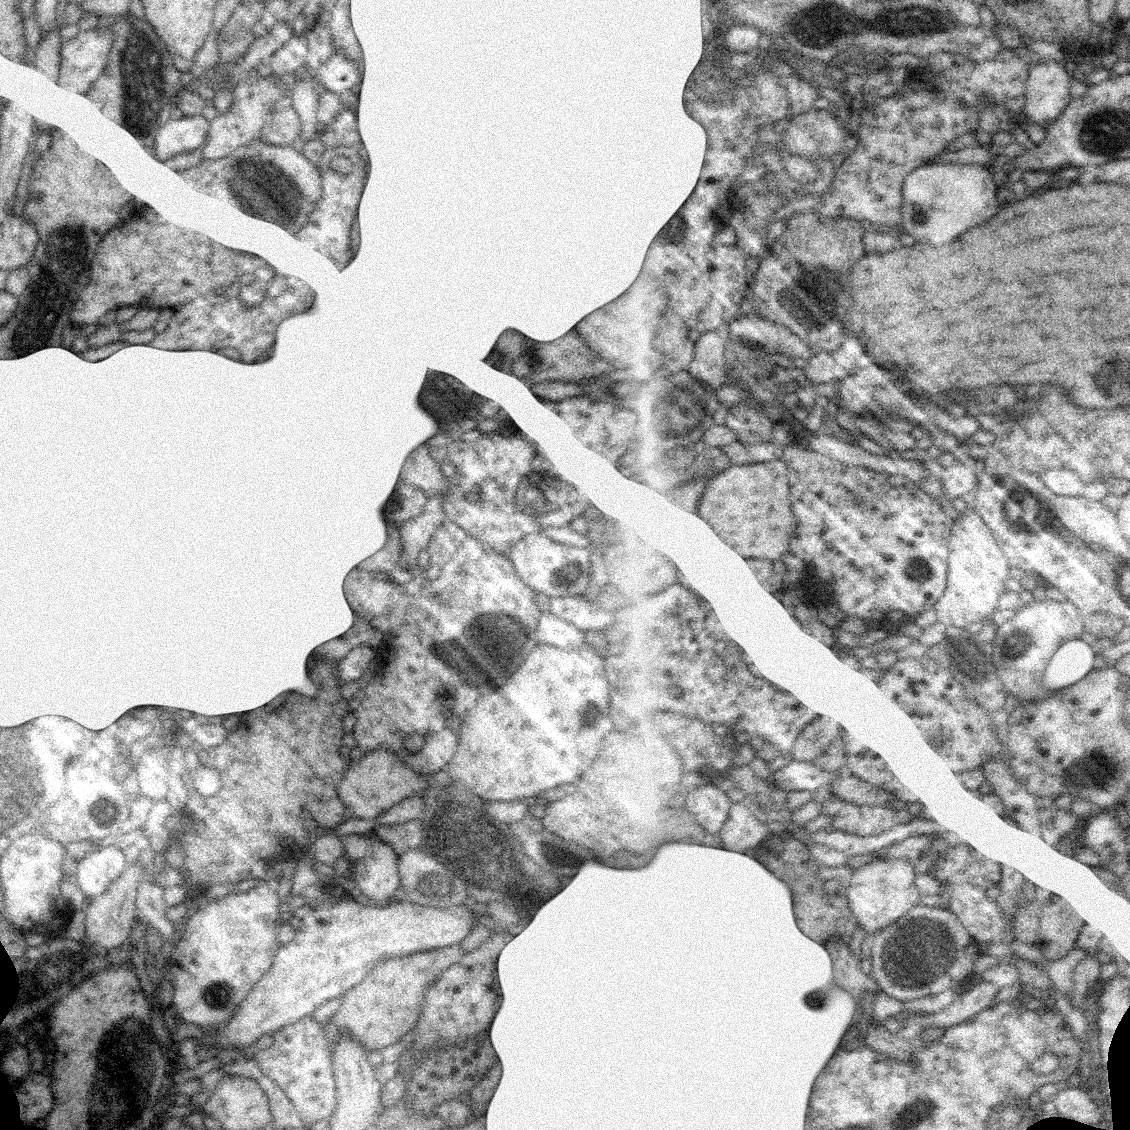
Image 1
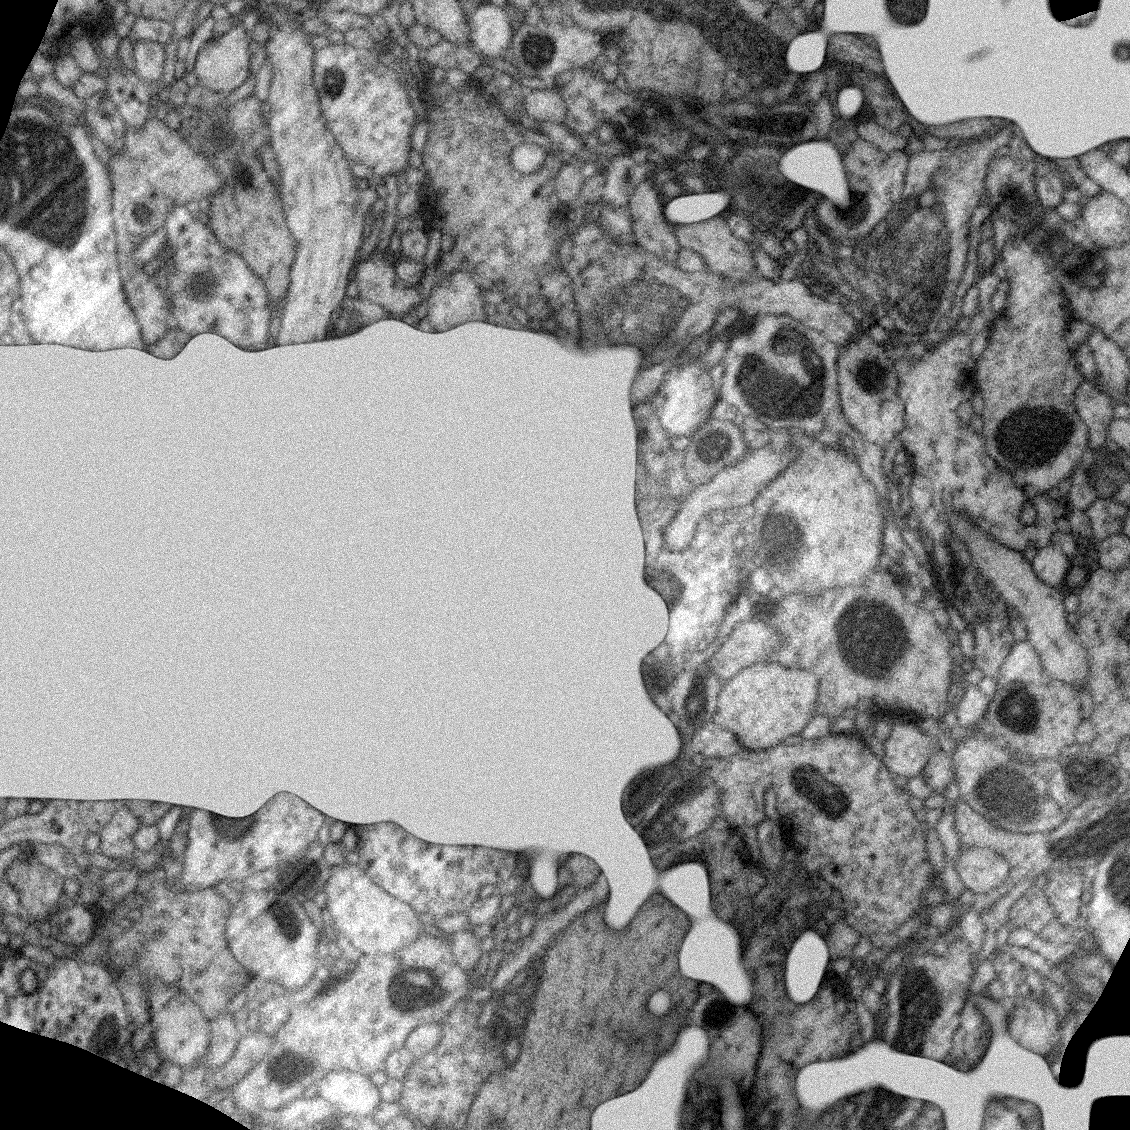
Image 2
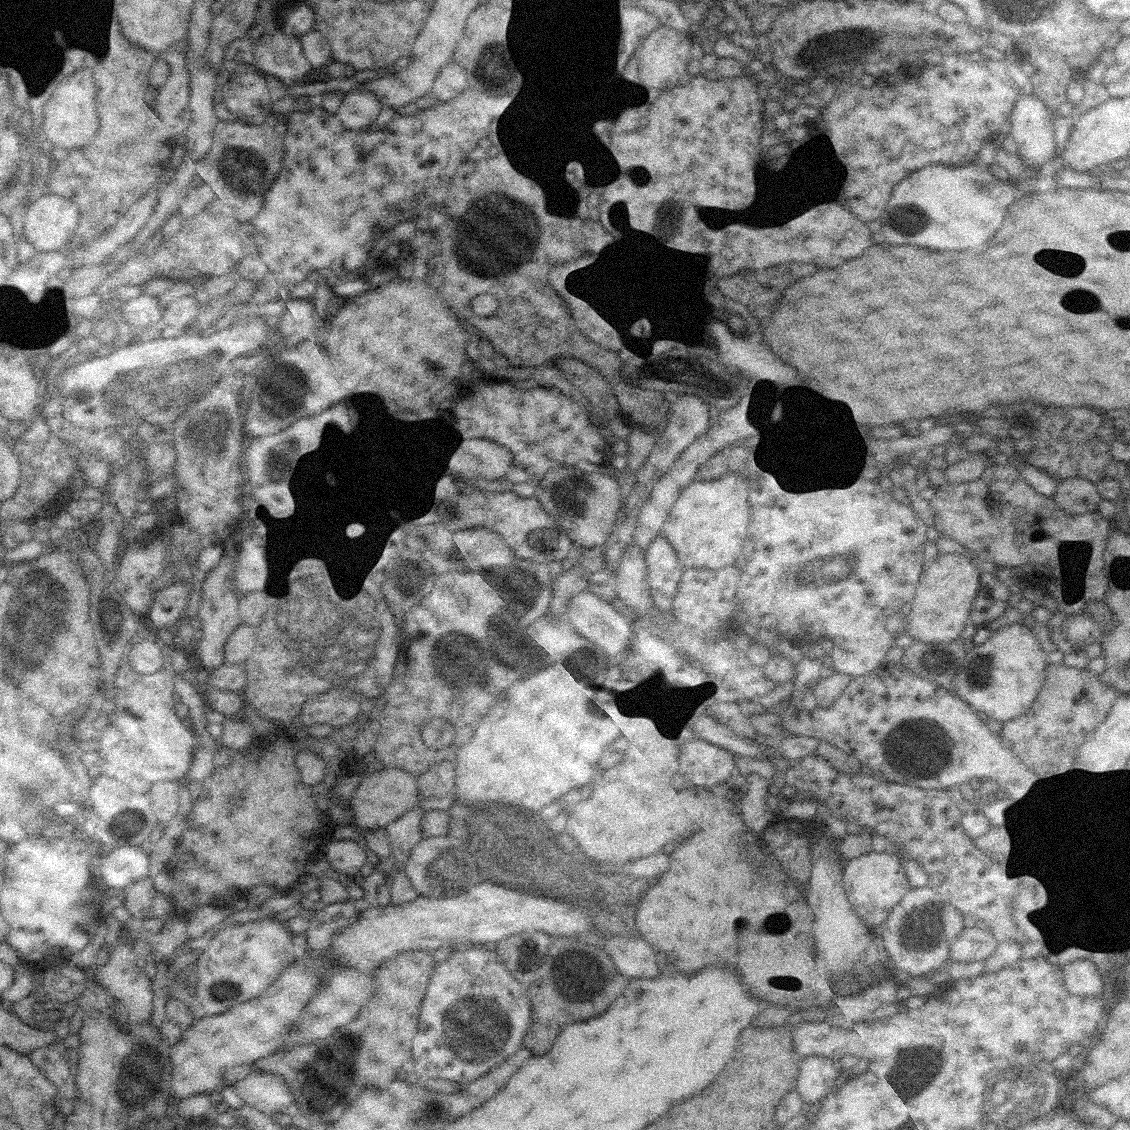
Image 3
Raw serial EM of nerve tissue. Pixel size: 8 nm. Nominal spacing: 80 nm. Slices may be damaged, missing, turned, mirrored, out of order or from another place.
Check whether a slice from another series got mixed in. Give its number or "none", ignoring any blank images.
none

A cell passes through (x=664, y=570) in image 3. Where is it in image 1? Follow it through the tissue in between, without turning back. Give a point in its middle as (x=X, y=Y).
(x=650, y=567)

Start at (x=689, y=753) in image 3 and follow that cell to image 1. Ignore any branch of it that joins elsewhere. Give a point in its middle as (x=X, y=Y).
(x=710, y=806)

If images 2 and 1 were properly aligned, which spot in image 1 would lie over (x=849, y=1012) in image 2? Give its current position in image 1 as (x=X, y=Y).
(x=872, y=91)

